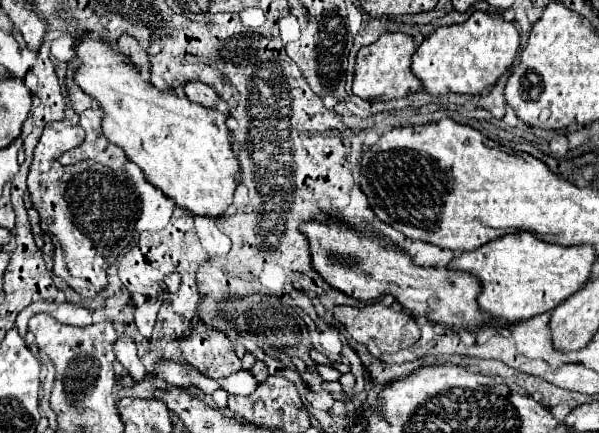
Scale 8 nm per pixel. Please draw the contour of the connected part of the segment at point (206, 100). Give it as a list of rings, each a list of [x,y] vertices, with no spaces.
[[[189,81],[185,83],[185,95],[203,107],[215,107],[215,89],[201,83],[201,81]]]

